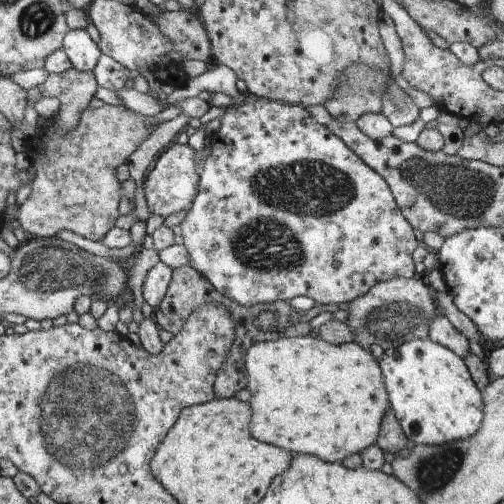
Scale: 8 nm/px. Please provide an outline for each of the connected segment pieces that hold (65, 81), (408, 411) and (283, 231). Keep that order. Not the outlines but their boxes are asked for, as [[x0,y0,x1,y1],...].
[[41,69,98,136],[379,338,484,446],[181,96,418,306]]

